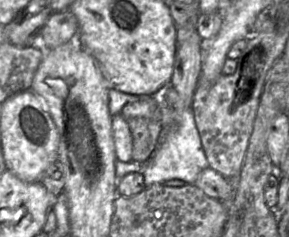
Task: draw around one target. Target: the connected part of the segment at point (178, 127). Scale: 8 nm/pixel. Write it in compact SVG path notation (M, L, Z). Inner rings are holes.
M165 97L157 98L162 112L162 131L158 146L152 157L144 165L144 183L146 188L163 185L164 182L179 179L194 184L198 175L209 167L200 134L196 126L194 113L190 108L176 110L168 105Z

